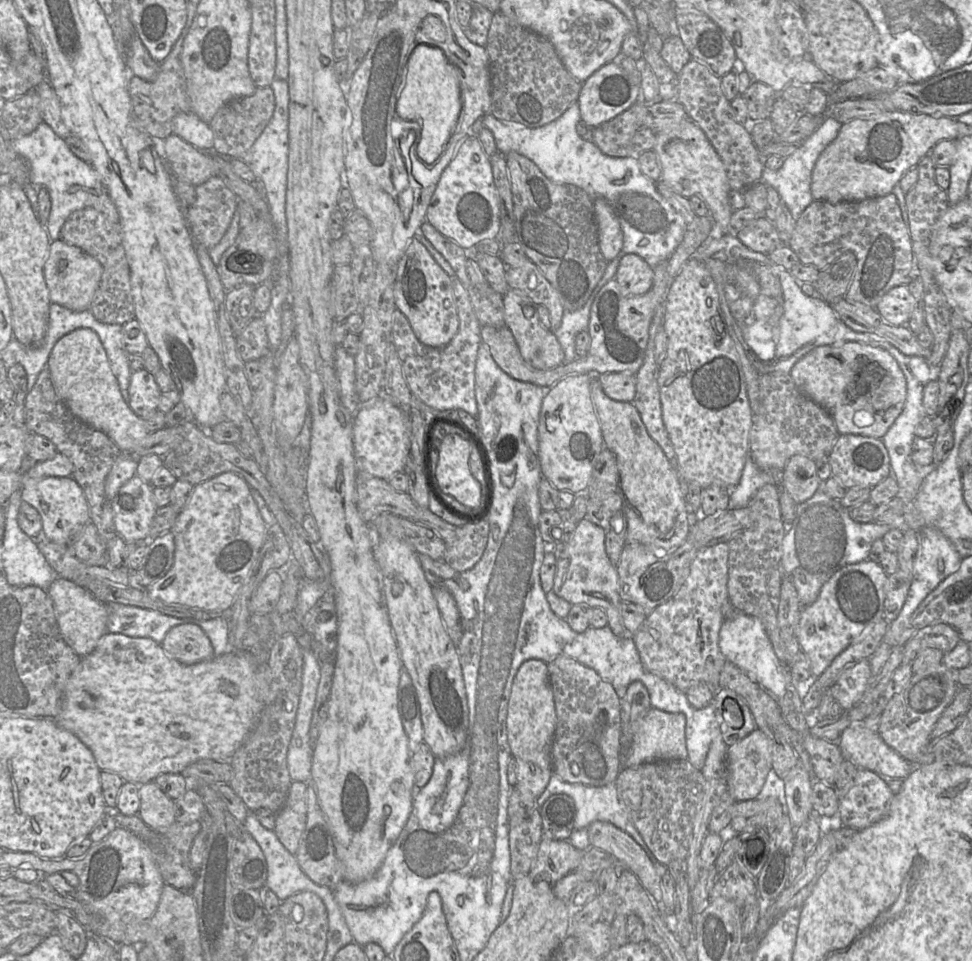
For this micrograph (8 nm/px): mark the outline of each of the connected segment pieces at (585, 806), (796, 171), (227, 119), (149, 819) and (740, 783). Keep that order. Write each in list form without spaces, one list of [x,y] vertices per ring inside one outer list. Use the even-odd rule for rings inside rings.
[[[553,773],[552,776],[550,777],[550,780],[544,792],[538,798],[536,798],[536,808],[540,811],[541,807],[544,805],[546,800],[550,796],[555,794],[566,794],[573,799],[576,808],[574,829],[576,830],[587,829],[587,827],[595,821],[610,822],[617,828],[621,829],[622,831],[630,835],[641,846],[641,848],[644,850],[644,852],[648,855],[648,857],[652,861],[657,873],[661,877],[668,872],[668,867],[660,863],[656,859],[654,854],[648,848],[639,831],[635,828],[631,820],[630,814],[628,812],[628,809],[626,808],[624,803],[620,802],[618,798],[618,791],[615,782],[601,787],[593,787],[579,783],[565,782],[558,775],[554,775]]]
[[[826,115],[816,131],[806,138],[776,171],[763,169],[761,180],[773,187],[785,203],[792,217],[797,220],[801,213],[814,201],[811,193],[812,172],[823,150],[836,138],[842,124],[830,115]]]
[[[270,86],[257,88],[252,95],[225,104],[209,123],[214,134],[215,152],[228,158],[243,156],[271,120],[274,109],[275,96]]]
[[[155,780],[139,785],[140,808],[143,822],[159,834],[165,833],[175,821],[175,804]]]
[[[755,729],[727,749],[728,793],[735,802],[754,800],[764,786],[772,768],[771,744],[767,736]]]

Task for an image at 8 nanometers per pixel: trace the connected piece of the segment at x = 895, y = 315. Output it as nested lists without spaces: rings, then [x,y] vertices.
[[[899,285],[890,289],[879,301],[876,311],[889,324],[907,325],[913,312],[915,300],[907,285]]]

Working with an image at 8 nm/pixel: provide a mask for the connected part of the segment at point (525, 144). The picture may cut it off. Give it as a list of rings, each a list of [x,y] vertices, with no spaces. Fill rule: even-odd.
[[[577,101],[572,103],[557,119],[537,128],[529,128],[516,122],[497,120],[489,113],[481,118],[483,127],[492,133],[497,150],[504,156],[509,152],[521,154],[532,161],[550,181],[577,186],[592,199],[603,198],[610,205],[619,221],[623,235],[621,251],[624,254],[636,254],[652,268],[667,262],[683,240],[686,231],[683,217],[657,191],[656,182],[641,173],[636,156],[609,157],[604,155],[592,141],[583,140],[576,134],[575,126],[579,120],[580,113]]]

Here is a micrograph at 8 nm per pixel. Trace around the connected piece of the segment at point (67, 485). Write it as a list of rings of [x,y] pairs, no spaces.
[[[72,477],[24,478],[21,500],[32,506],[42,520],[42,533],[60,545],[69,545],[90,521],[89,507],[81,487]]]

